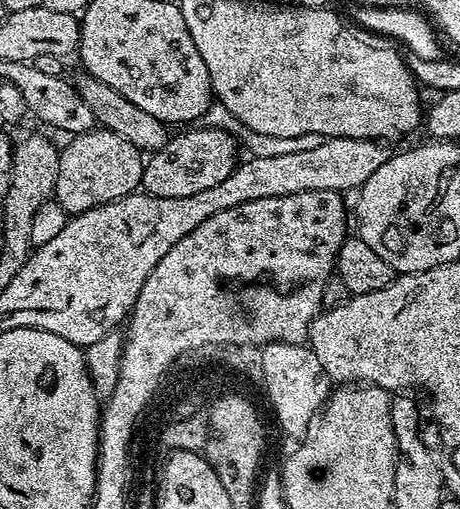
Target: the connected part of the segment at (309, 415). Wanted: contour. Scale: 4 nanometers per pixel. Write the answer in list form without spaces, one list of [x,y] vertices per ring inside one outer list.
[[[275,342],[265,345],[262,352],[264,374],[261,383],[266,386],[266,396],[279,426],[290,436],[305,437],[330,398],[330,376],[324,366],[320,366],[320,358],[316,358],[314,349],[306,344]]]

